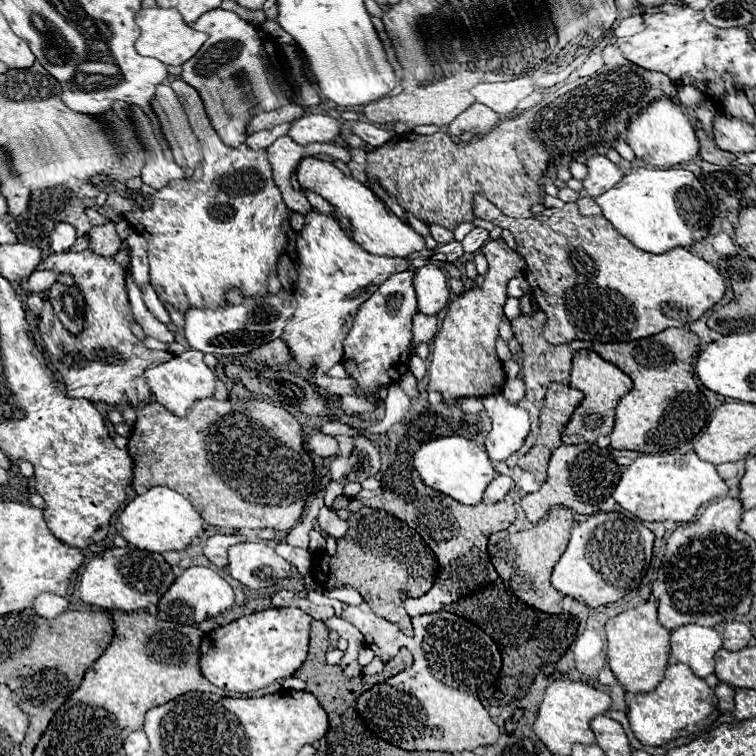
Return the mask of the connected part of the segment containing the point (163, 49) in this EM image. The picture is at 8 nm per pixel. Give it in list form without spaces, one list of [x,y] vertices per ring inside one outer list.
[[[141,8],[137,12],[137,24],[141,28],[141,36],[135,44],[137,52],[141,56],[153,56],[157,60],[161,60],[163,64],[183,64],[187,62],[207,40],[205,32],[197,32],[193,30],[181,16],[181,12],[177,12],[177,8]]]

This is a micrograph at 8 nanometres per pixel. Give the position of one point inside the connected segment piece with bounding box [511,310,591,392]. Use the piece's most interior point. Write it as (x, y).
(542, 363)

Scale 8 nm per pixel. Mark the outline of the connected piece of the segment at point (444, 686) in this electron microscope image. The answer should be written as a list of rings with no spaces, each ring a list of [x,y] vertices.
[[[361,602],[359,606],[347,606],[343,608],[343,618],[351,622],[359,632],[365,636],[365,644],[375,652],[375,656],[383,658],[385,662],[393,658],[399,648],[407,648],[413,654],[413,668],[407,668],[395,676],[391,676],[385,682],[379,682],[377,686],[369,688],[365,694],[357,700],[357,710],[367,724],[367,728],[405,750],[443,750],[443,752],[463,752],[463,750],[475,750],[477,746],[489,746],[495,744],[499,738],[499,728],[491,720],[489,712],[481,704],[477,690],[483,686],[483,682],[497,682],[501,672],[501,656],[495,646],[495,642],[473,622],[451,614],[451,612],[435,612],[425,616],[413,618],[415,636],[405,636],[395,624],[387,622],[385,618],[371,612],[367,602]]]

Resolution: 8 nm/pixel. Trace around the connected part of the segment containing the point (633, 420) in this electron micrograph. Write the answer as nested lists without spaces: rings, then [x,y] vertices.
[[[667,328],[643,340],[613,344],[613,356],[607,356],[607,360],[633,380],[633,390],[617,406],[615,428],[609,435],[611,448],[649,454],[671,452],[689,442],[705,426],[709,402],[691,374],[691,362],[697,350],[697,334],[685,328]]]

